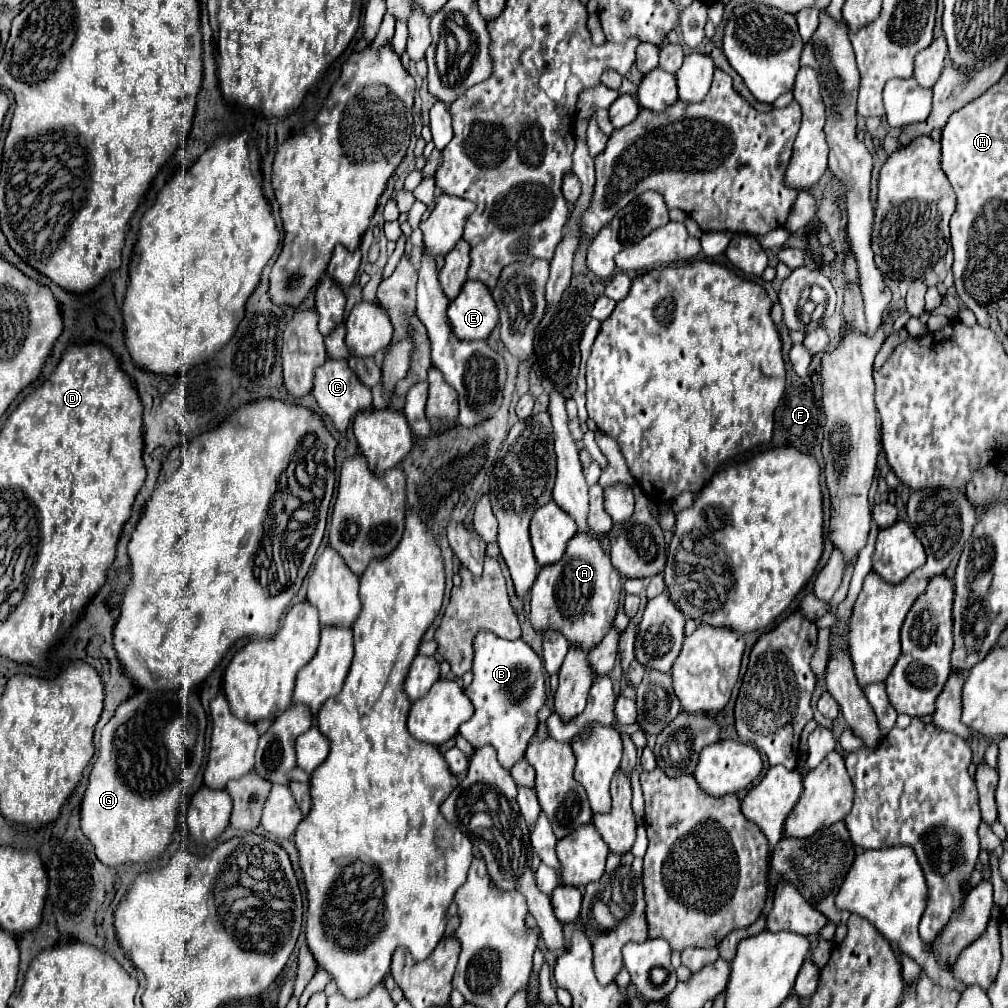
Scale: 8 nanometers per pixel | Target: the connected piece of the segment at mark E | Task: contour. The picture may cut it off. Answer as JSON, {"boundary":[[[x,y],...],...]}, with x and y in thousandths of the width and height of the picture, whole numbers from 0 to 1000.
{"boundary":[[[461,279],[455,293],[443,307],[449,330],[455,336],[473,338],[483,336],[495,320],[493,305],[487,289],[477,279]]]}

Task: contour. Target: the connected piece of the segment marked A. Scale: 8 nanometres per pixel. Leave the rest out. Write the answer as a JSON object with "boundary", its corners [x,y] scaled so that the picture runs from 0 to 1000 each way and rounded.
{"boundary":[[[572,529],[563,538],[561,553],[549,561],[541,561],[535,566],[527,582],[525,610],[531,626],[553,624],[564,634],[564,638],[578,644],[590,642],[602,630],[612,608],[616,570],[598,549],[596,538],[599,530],[594,531],[594,535],[584,535],[580,530]]]}

